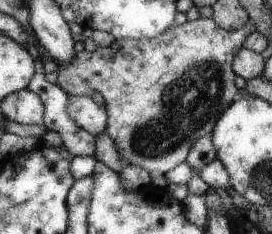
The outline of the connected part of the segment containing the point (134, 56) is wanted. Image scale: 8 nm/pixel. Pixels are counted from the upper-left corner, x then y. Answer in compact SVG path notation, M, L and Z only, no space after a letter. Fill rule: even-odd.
M210 17L186 20L184 24L172 26L154 39L115 39L109 47L98 47L93 52L78 52L70 65L58 65L56 84L69 96L88 96L92 91L100 93L108 114L105 131L108 137L112 137L122 160L125 164L145 169L151 179L156 179L184 163L194 143L213 133L218 119L235 100L240 90L236 88L232 62L244 47L246 37L253 31L256 31L256 23L252 17L249 17L246 25L234 31L218 27L216 20Z

